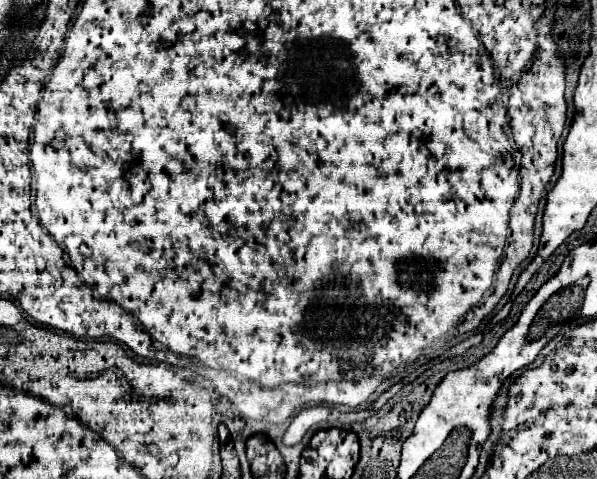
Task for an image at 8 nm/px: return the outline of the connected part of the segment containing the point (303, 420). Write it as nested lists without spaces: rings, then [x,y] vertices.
[[[306,408],[306,410],[302,410],[302,412],[292,420],[292,424],[288,426],[282,442],[284,442],[286,446],[296,446],[296,444],[302,440],[302,436],[304,436],[314,424],[326,420],[328,414],[330,414],[328,408]]]

